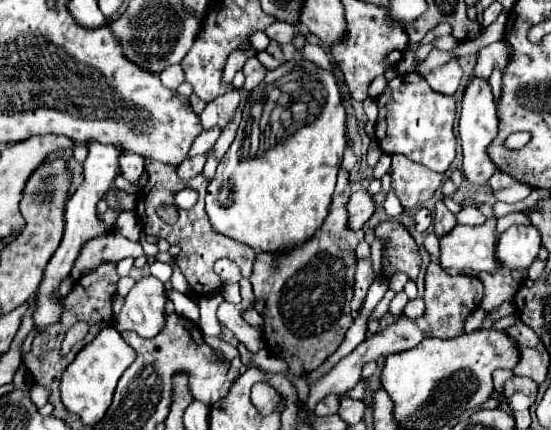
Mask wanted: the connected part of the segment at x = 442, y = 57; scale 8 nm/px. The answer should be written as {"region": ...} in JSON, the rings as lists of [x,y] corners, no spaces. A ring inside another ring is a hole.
{"region":[[[436,48],[430,51],[430,54],[425,58],[424,62],[419,66],[417,72],[421,76],[426,76],[430,70],[433,70],[437,66],[445,64],[451,59],[457,58],[449,51],[438,50]]]}

